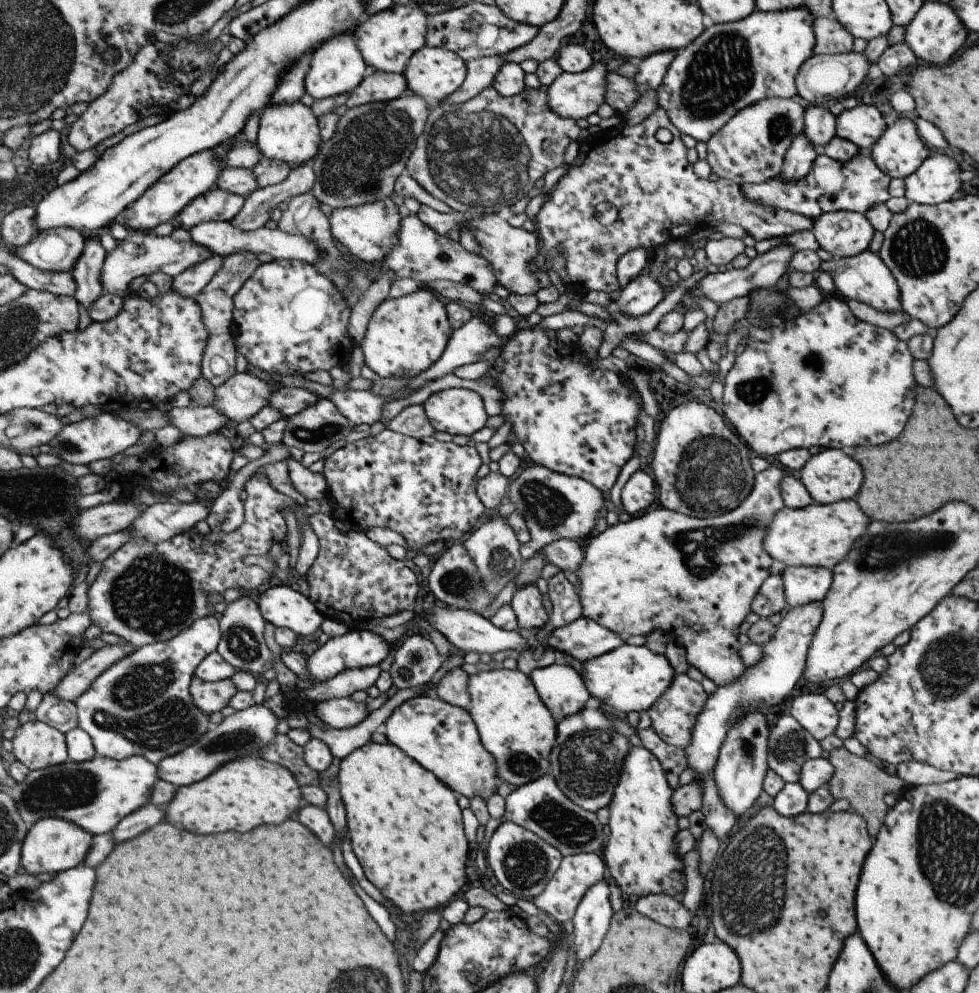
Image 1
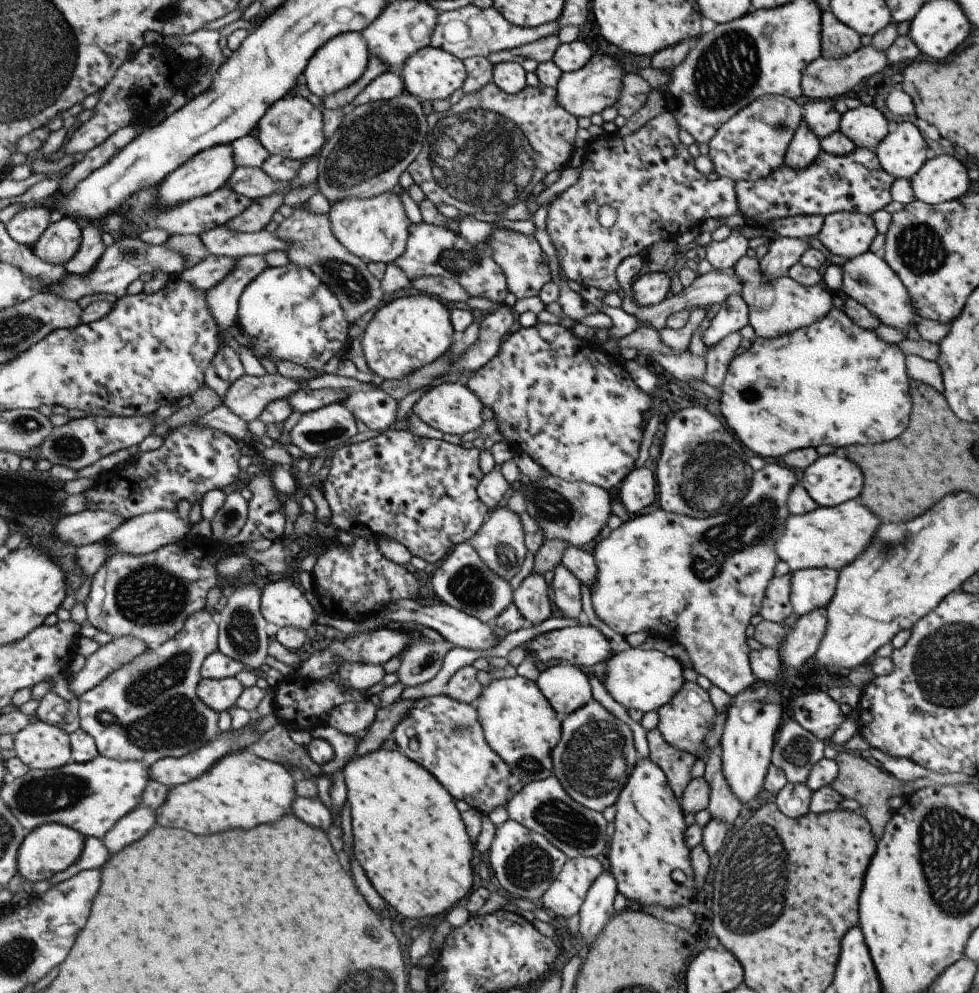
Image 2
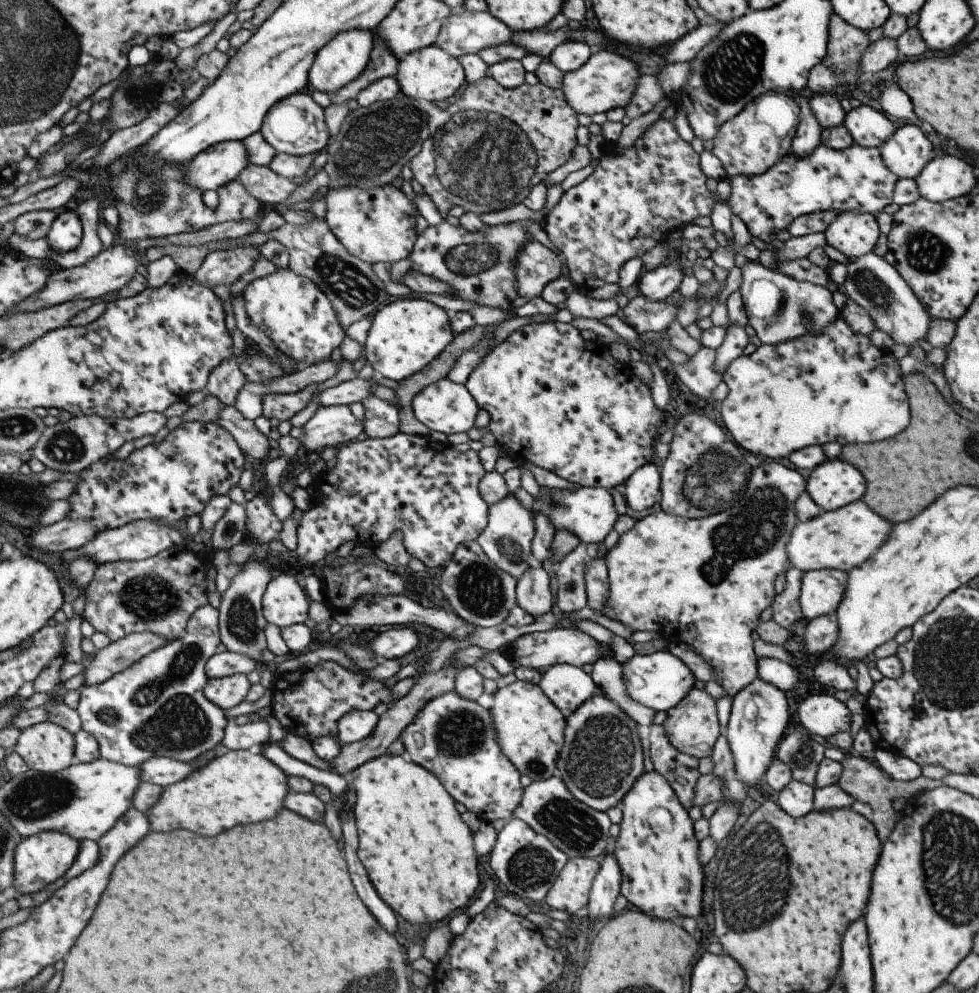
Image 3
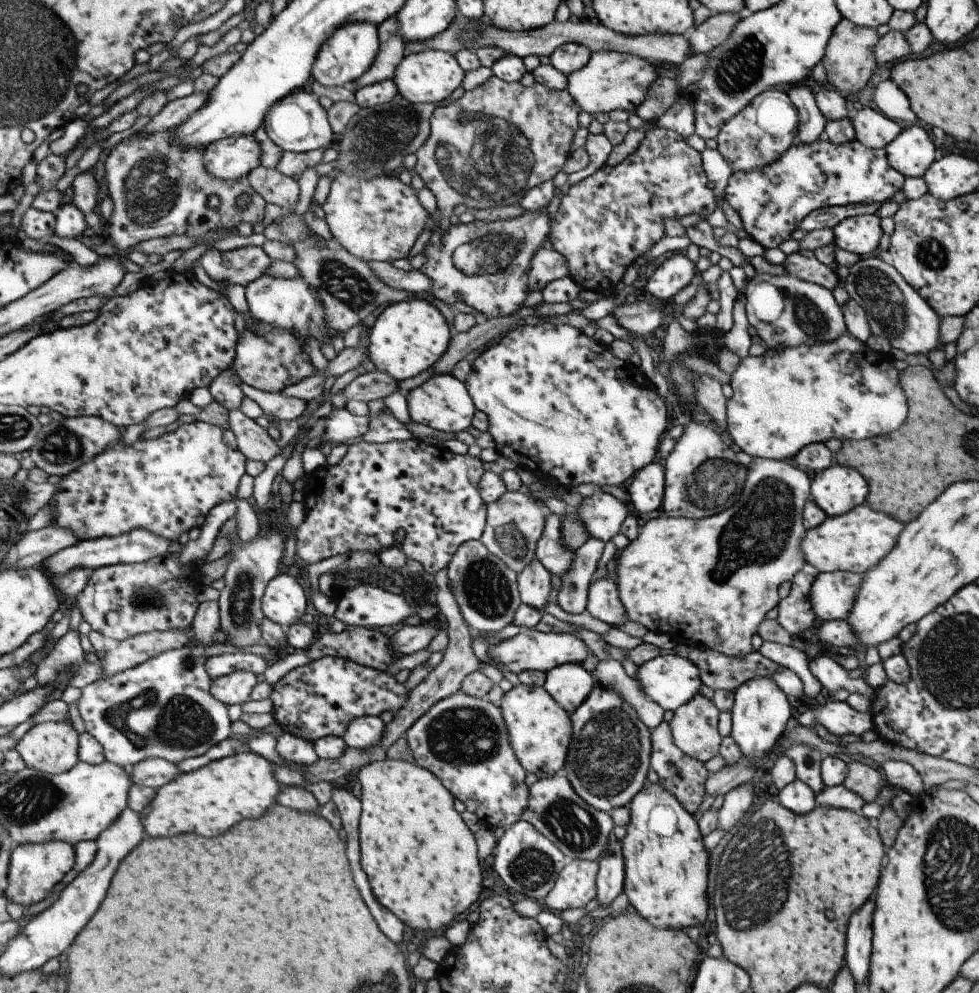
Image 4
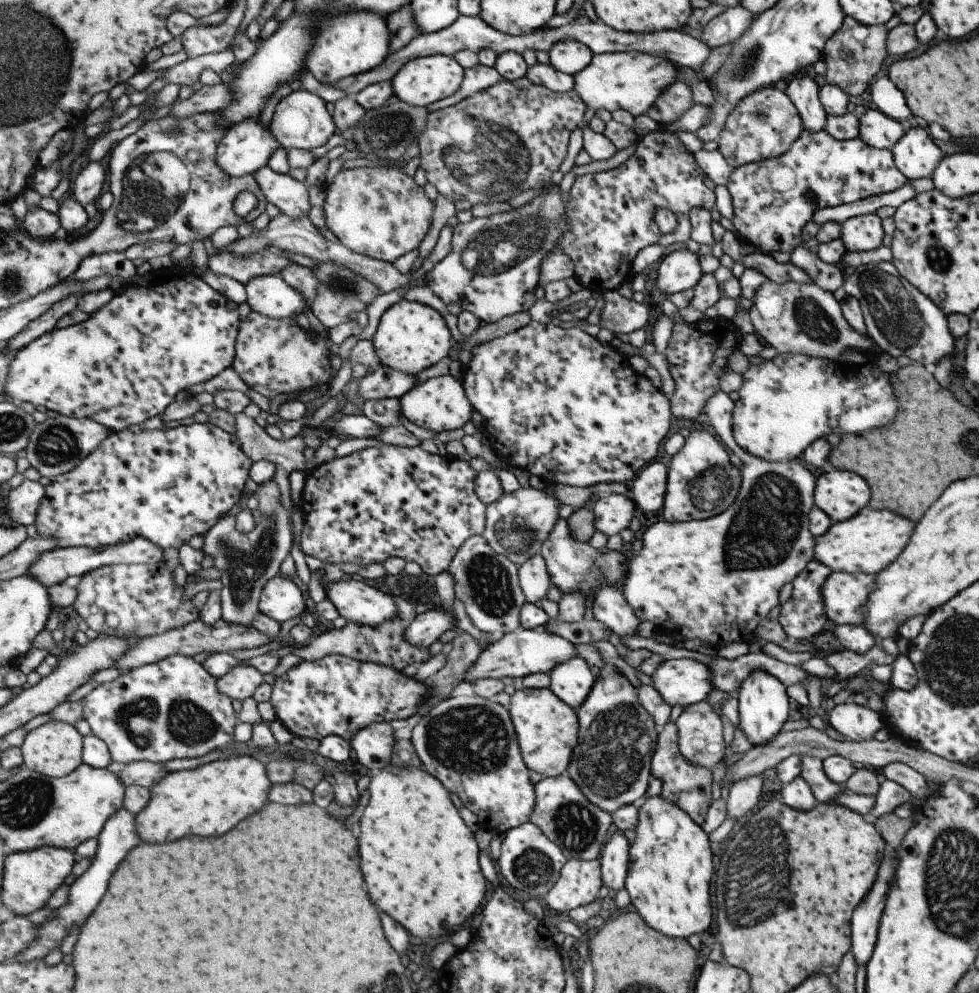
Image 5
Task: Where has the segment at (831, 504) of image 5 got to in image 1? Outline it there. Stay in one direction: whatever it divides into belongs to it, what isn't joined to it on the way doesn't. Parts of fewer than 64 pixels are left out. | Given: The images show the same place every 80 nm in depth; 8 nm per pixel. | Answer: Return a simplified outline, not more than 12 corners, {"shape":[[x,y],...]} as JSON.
{"shape":[[824,449],[799,470],[811,500],[857,495],[864,475],[840,449]]}

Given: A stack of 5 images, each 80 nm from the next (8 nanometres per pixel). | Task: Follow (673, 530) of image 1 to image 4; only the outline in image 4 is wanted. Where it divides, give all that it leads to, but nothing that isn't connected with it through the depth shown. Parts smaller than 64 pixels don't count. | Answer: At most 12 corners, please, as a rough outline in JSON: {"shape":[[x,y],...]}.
{"shape":[[803,470],[638,528],[609,572],[629,621],[739,658],[803,566]]}

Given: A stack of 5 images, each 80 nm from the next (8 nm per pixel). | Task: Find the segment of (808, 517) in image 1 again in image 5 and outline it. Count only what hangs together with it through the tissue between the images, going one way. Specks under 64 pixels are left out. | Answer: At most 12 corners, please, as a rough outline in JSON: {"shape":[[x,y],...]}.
{"shape":[[865,505],[814,537],[830,572],[871,573],[904,549],[915,521]]}

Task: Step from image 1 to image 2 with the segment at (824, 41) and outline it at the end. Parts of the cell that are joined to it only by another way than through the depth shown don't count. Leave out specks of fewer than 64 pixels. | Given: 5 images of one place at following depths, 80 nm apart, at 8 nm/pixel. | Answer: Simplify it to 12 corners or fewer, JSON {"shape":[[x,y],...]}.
{"shape":[[829,8],[820,16],[820,56],[840,59],[861,46]]}

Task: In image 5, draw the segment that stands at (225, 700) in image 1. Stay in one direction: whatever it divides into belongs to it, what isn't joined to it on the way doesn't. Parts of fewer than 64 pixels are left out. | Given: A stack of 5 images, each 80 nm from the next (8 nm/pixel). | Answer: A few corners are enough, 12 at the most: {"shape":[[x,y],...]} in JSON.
{"shape":[[239,664],[217,680],[221,694],[248,702],[265,676]]}

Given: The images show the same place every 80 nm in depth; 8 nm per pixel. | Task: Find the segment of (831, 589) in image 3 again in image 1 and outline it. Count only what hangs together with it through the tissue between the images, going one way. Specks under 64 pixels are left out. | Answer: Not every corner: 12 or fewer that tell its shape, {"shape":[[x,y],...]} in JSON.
{"shape":[[787,566],[779,573],[787,608],[820,602],[831,572]]}

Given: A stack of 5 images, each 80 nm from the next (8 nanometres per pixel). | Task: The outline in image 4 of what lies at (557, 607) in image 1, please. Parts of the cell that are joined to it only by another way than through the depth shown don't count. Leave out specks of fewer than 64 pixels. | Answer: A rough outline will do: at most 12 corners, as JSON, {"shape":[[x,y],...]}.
{"shape":[[588,540],[559,576],[557,605],[569,614],[586,610],[590,579],[604,547]]}

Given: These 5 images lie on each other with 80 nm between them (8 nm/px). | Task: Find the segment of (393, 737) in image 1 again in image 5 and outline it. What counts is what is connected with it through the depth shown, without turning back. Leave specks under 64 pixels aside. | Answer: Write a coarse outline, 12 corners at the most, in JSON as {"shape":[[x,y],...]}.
{"shape":[[445,697],[409,740],[422,769],[506,833],[534,785],[506,707]]}

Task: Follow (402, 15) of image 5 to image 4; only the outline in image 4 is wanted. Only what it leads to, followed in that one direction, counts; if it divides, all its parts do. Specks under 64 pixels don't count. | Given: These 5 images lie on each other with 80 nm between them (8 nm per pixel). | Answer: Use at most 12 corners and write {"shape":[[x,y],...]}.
{"shape":[[393,16],[377,26],[377,54],[357,89],[393,79],[404,51]]}

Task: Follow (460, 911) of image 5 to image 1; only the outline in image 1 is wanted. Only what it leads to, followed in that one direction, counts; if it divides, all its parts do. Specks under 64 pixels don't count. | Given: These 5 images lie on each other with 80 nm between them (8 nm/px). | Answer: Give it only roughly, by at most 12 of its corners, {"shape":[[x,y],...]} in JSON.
{"shape":[[390,743],[339,760],[349,844],[402,913],[439,910],[472,844],[457,795]]}

